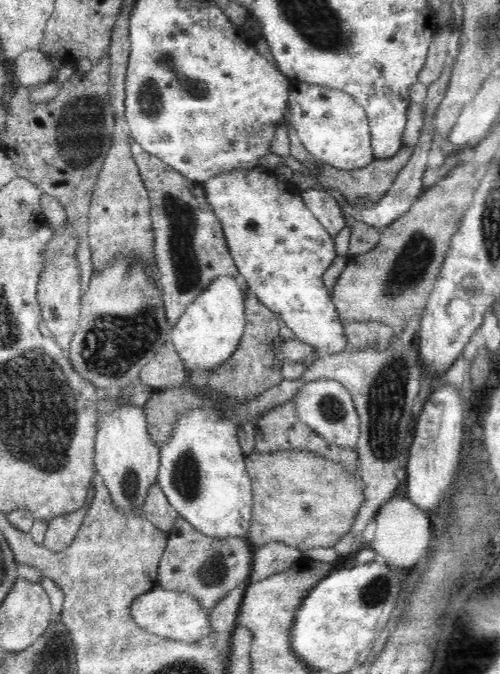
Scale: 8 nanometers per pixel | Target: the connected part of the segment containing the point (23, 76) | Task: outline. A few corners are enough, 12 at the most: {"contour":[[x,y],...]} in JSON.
{"contour":[[27,50],[11,64],[17,85],[49,83],[57,68],[40,50]]}

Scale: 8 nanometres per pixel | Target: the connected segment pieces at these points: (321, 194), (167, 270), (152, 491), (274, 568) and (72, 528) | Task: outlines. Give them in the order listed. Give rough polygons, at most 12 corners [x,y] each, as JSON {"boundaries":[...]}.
{"boundaries":[[[327,187],[299,194],[322,226],[335,237],[344,227],[342,210]],[[132,138],[152,204],[173,327],[220,276],[239,276],[203,183]],[[157,482],[142,515],[166,534],[179,517]],[[282,542],[255,549],[249,582],[282,573],[302,558]],[[94,484],[80,510],[51,518],[45,548],[62,552],[72,545],[88,506]]]}

